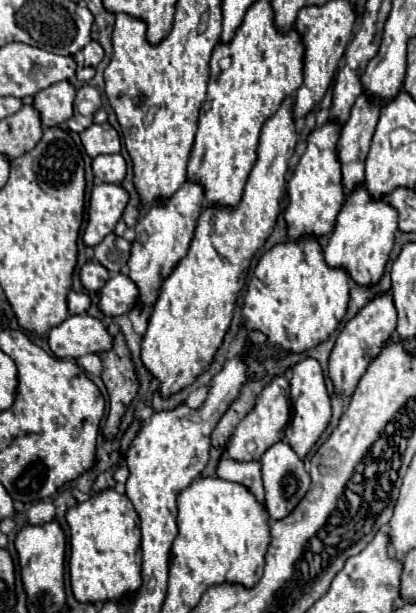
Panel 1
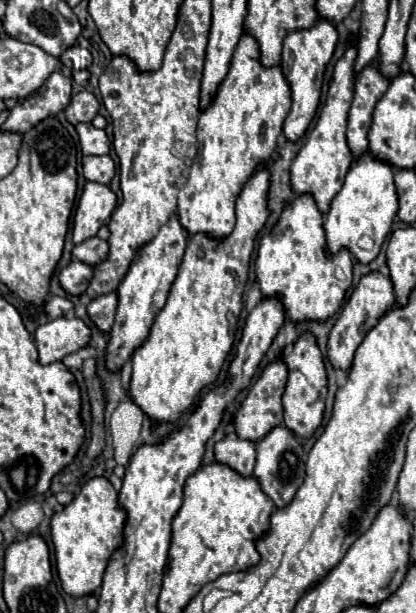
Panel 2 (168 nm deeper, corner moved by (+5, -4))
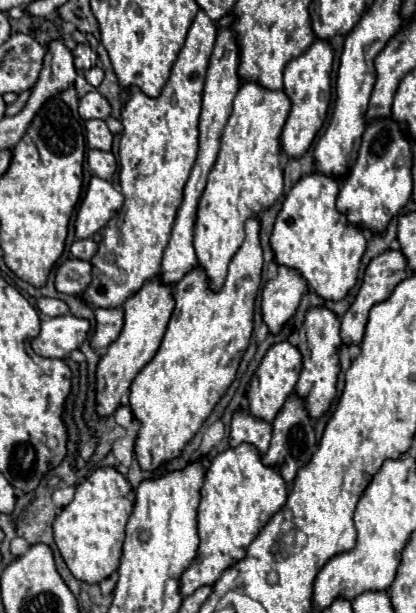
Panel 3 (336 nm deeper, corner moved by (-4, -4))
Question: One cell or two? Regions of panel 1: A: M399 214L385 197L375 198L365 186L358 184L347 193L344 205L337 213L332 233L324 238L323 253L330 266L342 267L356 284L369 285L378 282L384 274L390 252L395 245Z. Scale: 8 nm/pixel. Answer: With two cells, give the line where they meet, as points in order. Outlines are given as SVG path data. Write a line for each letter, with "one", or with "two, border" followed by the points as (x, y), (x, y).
A: one

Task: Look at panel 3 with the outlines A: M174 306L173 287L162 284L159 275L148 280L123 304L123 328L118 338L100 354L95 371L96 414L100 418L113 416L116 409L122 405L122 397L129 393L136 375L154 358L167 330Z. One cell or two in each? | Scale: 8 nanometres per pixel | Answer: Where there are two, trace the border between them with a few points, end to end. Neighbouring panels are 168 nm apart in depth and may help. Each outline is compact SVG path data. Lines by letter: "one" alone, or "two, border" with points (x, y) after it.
A: one

